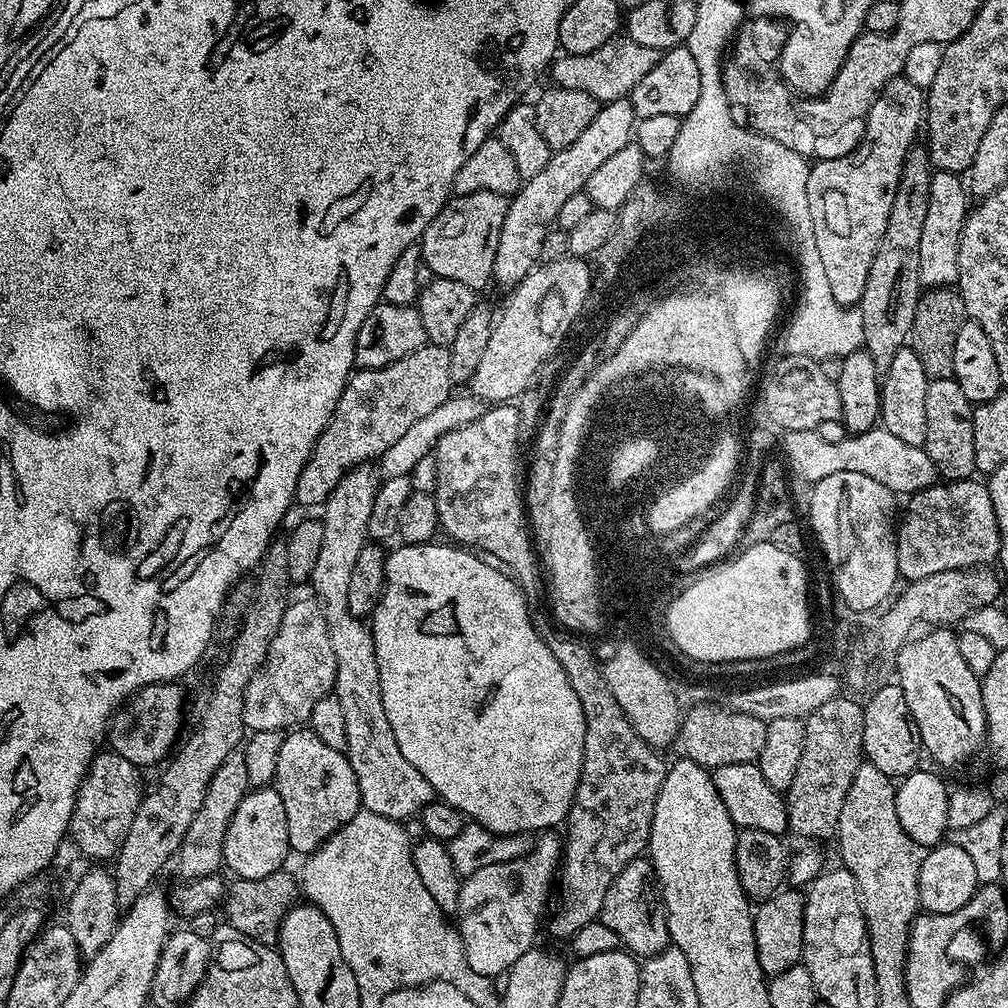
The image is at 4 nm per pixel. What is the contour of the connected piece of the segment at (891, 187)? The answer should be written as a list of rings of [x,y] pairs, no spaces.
[[[903,78],[890,80],[881,90],[874,106],[870,106],[864,137],[859,146],[842,158],[816,160],[809,167],[806,202],[809,203],[810,222],[814,222],[814,242],[818,242],[818,255],[822,258],[822,267],[826,269],[830,291],[842,305],[859,305],[862,290],[866,290],[866,278],[870,274],[874,254],[882,242],[882,234],[886,234],[886,222],[890,222],[890,206],[894,206],[894,194],[900,185],[906,154],[917,143],[916,135],[919,132],[921,135],[925,120],[925,89]]]

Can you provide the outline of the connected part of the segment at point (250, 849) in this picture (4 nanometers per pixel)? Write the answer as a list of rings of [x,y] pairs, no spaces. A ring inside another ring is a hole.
[[[275,787],[252,788],[242,798],[242,802],[238,802],[234,818],[230,818],[224,843],[224,864],[233,872],[233,877],[242,880],[266,878],[266,874],[274,874],[285,867],[284,859],[290,856],[289,842],[286,806],[282,806],[282,798]]]

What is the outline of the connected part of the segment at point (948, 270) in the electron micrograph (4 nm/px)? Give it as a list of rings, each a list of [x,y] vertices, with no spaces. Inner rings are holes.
[[[933,171],[930,178],[930,194],[926,206],[926,218],[922,222],[922,246],[918,246],[918,270],[925,289],[947,288],[958,278],[958,242],[964,220],[970,211],[966,184],[957,173]]]

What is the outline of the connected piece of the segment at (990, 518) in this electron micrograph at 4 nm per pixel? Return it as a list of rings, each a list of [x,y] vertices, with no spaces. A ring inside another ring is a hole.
[[[967,480],[937,482],[921,492],[911,493],[908,509],[903,509],[902,519],[896,530],[896,557],[898,570],[905,581],[921,580],[930,574],[938,574],[942,570],[958,570],[959,568],[978,568],[988,566],[1000,555],[1000,531],[994,514],[994,506],[990,502],[987,483]]]

